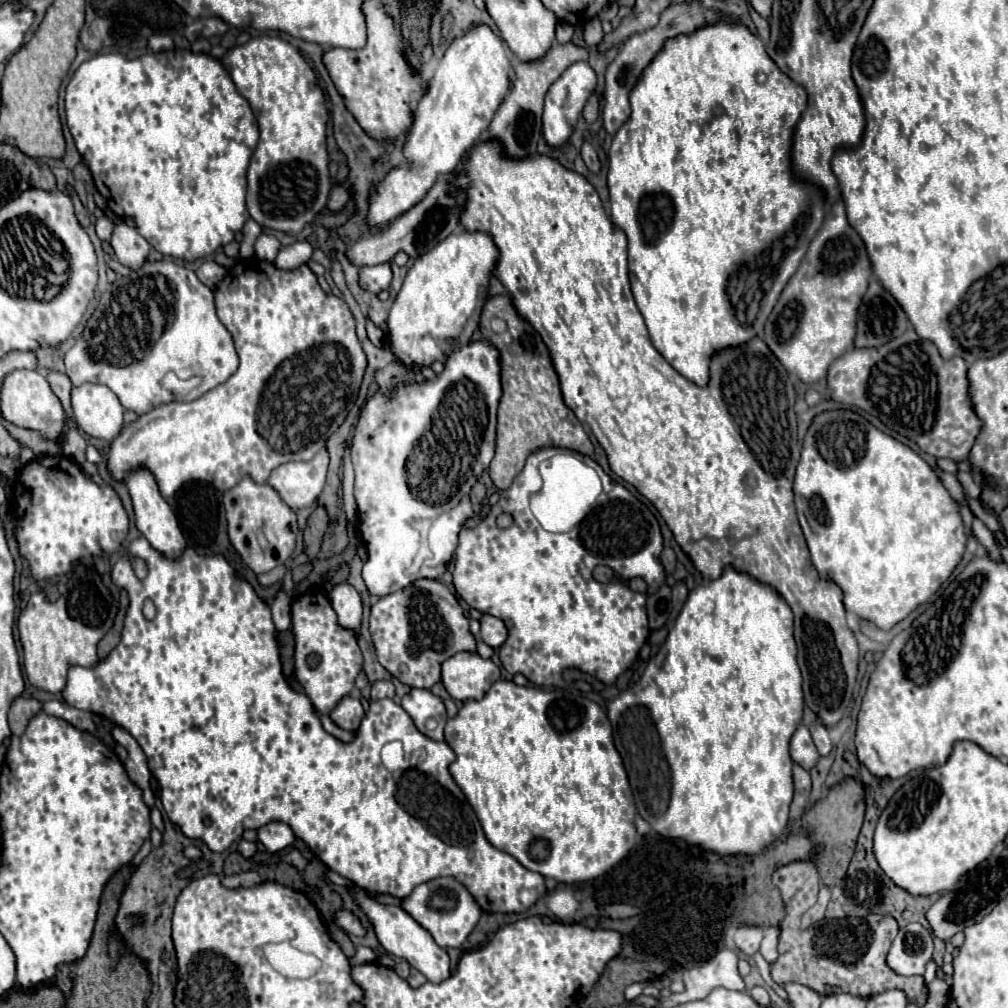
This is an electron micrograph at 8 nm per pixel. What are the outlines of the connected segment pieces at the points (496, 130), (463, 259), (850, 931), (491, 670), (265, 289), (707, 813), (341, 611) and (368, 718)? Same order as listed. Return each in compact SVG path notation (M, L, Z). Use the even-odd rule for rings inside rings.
M573 41L565 45L555 45L547 51L547 55L539 61L519 63L511 73L511 91L495 113L495 119L489 125L489 135L499 139L505 145L505 153L511 157L527 157L537 151L537 141L541 137L541 115L543 115L543 99L547 89L559 79L559 75L573 65L575 61L587 61L589 51L585 47L575 45Z
M459 231L413 263L387 319L387 349L399 365L405 369L431 367L433 361L445 359L451 353L445 349L471 341L497 257L499 251L487 233Z
M867 915L867 917L845 917L845 919L821 919L813 925L809 925L805 931L791 927L787 929L787 919L781 921L781 931L783 933L783 941L787 945L787 949L779 951L779 959L777 963L771 967L771 977L775 979L775 983L783 985L783 983L801 983L813 991L817 991L819 995L833 995L833 993L851 993L863 999L869 999L873 995L879 995L887 989L899 989L903 993L907 993L907 1003L917 1003L919 1007L925 1005L927 1001L927 985L923 977L901 977L895 971L889 969L887 965L887 951L899 931L899 925L893 917L889 915Z
M463 651L443 661L441 681L453 699L481 699L497 679L499 667L479 653Z
M243 259L239 263L235 263L225 279L215 287L215 303L217 303L217 315L221 319L221 323L231 331L233 339L235 339L235 349L239 353L239 369L221 385L217 385L215 389L207 391L205 395L201 395L199 399L191 401L191 403L167 403L167 405L159 405L153 411L141 415L137 421L129 423L123 427L123 431L113 439L111 449L109 449L109 469L111 475L115 479L123 479L129 471L137 469L137 467L147 467L153 471L157 483L159 483L159 491L163 497L171 497L183 483L187 481L207 481L213 487L217 487L219 491L227 491L231 487L235 487L245 475L253 477L257 483L267 483L269 473L289 461L307 461L311 457L315 457L323 447L325 441L337 431L337 427L345 421L347 413L351 411L351 407L357 401L359 395L359 387L367 369L367 357L363 347L359 345L359 339L355 335L355 319L351 315L351 309L347 307L347 303L335 295L325 295L325 291L321 289L317 275L307 267L301 265L293 271L281 271L277 269L273 263L269 261L261 261L261 259Z
M727 565L727 569L723 569L719 579L711 579L705 585L697 585L689 593L689 597L675 621L675 627L669 631L663 647L649 661L641 681L633 689L623 691L607 707L609 721L615 729L613 731L615 747L621 753L627 775L629 775L629 783L631 783L631 789L635 795L637 813L645 821L649 821L659 835L677 837L687 843L701 845L703 849L711 849L719 855L757 855L757 853L761 853L769 843L773 843L783 833L783 829L787 827L787 821L789 821L789 803L793 797L793 777L791 777L793 761L789 757L789 739L795 733L795 729L801 725L801 719L803 719L805 703L803 703L801 685L803 685L803 677L801 677L801 669L797 665L797 645L795 645L795 637L793 637L793 613L791 613L791 607L787 605L787 601L783 601L783 597L779 597L779 593L775 593L775 589L771 589L771 585L767 585L763 581L755 581L755 577L751 577L749 573L741 573L741 571L733 569L731 565Z
M339 583L331 593L329 593L331 607L337 615L337 621L343 629L349 629L359 637L361 629L361 617L363 617L363 605L359 593L349 585L349 583Z
M145 537L135 539L129 549L129 555L137 555L141 559L147 561L149 573L147 577L141 581L135 577L131 563L127 559L127 555L121 555L117 559L117 563L111 569L111 581L125 589L129 595L129 607L127 607L127 615L123 621L123 631L121 631L121 641L115 645L115 649L109 653L109 657L105 657L103 661L97 661L95 667L71 667L67 673L67 685L61 691L63 699L67 705L83 709L83 711L91 711L91 713L99 713L107 719L111 719L113 723L121 725L125 731L129 731L135 741L141 745L141 749L147 755L147 763L149 763L149 771L151 775L157 779L159 787L161 787L161 803L169 815L169 819L173 823L177 823L181 827L181 831L191 837L191 839L205 839L207 847L211 851L225 851L231 847L233 841L241 839L243 829L259 829L271 821L283 821L287 823L293 833L303 839L309 849L335 873L351 879L357 887L367 889L367 891L379 891L379 893L389 893L393 897L407 897L417 885L427 883L435 877L455 877L459 883L463 883L467 887L467 891L475 897L477 905L485 911L485 913L523 913L527 911L541 895L545 895L545 877L541 873L529 871L523 865L519 865L519 861L515 861L515 857L511 857L505 851L495 849L483 835L481 823L475 817L471 805L467 803L465 795L461 793L461 789L457 787L457 783L453 781L451 773L449 773L449 765L455 761L455 753L453 749L445 743L445 741L433 741L429 737L425 737L423 733L419 733L419 729L415 729L411 717L407 715L407 711L393 703L391 699L381 699L381 701L373 701L369 713L365 715L359 731L355 733L355 739L351 743L341 743L339 739L335 739L333 735L329 735L311 701L291 689L291 685L287 683L285 675L283 675L283 665L281 665L281 655L279 655L279 641L277 641L277 629L273 625L271 619L271 609L269 605L255 593L255 589L247 583L246 580L240 579L233 567L227 563L227 559L223 555L199 555L195 549L185 547L181 551L181 555L177 559L167 559L163 557L157 549L151 549L149 541ZM151 599L155 603L155 619L145 619L143 617L143 601ZM401 739L411 739L411 743L417 743L415 739L419 739L421 747L427 751L427 759L421 763L417 773L401 773L401 771L387 771L381 765L381 747L389 741L401 741Z

